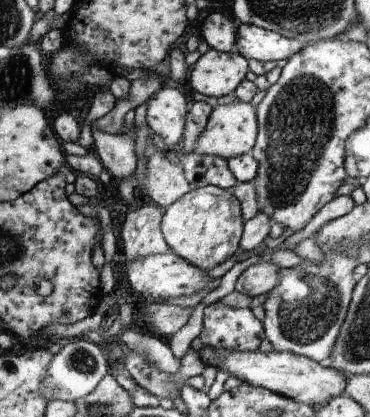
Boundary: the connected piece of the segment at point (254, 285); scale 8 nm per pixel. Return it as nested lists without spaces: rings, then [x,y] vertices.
[[[259,261],[248,267],[237,279],[235,290],[248,297],[256,297],[256,295],[264,295],[274,290],[274,286],[278,283],[277,271],[281,268],[274,263]]]

